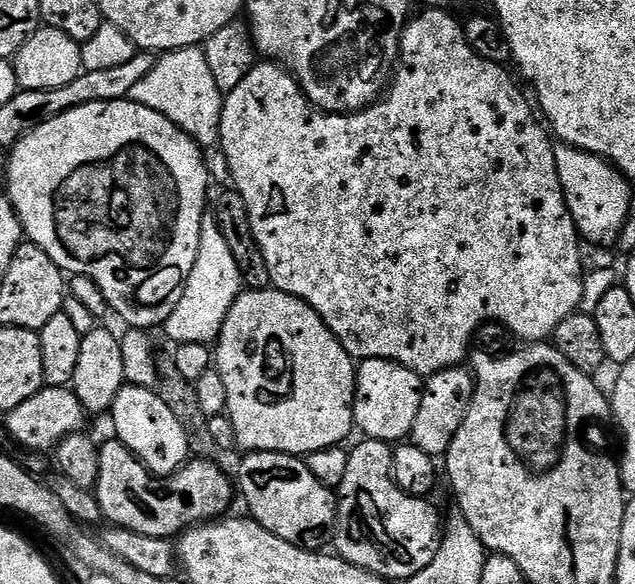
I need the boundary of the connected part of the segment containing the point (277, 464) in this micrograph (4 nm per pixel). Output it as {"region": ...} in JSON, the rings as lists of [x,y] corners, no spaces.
{"region":[[[253,451],[245,459],[245,476],[239,479],[239,491],[245,494],[249,502],[248,514],[262,523],[269,531],[274,531],[285,541],[291,541],[296,547],[321,549],[325,542],[330,542],[331,536],[339,526],[337,517],[338,500],[334,492],[311,473],[308,462],[304,458],[287,455],[284,451]]]}

